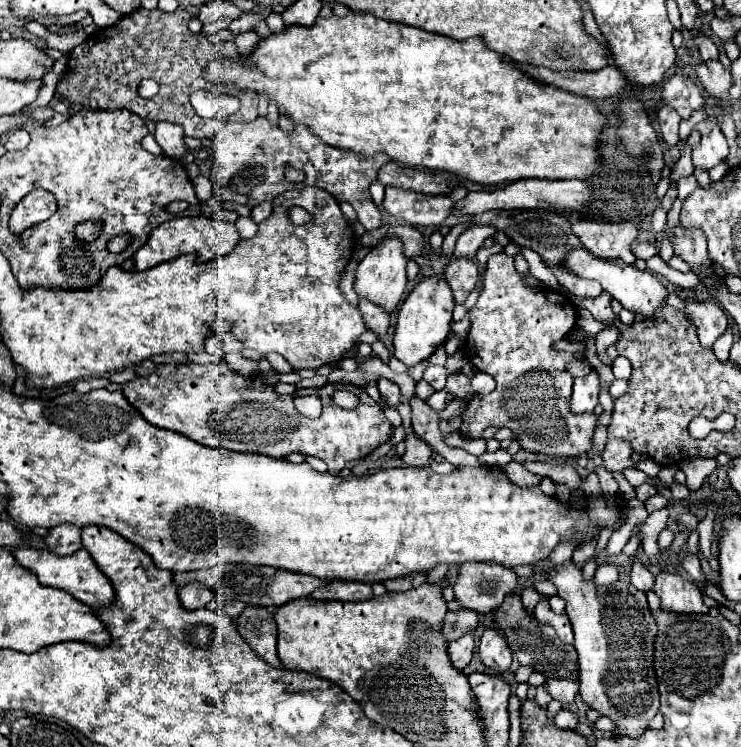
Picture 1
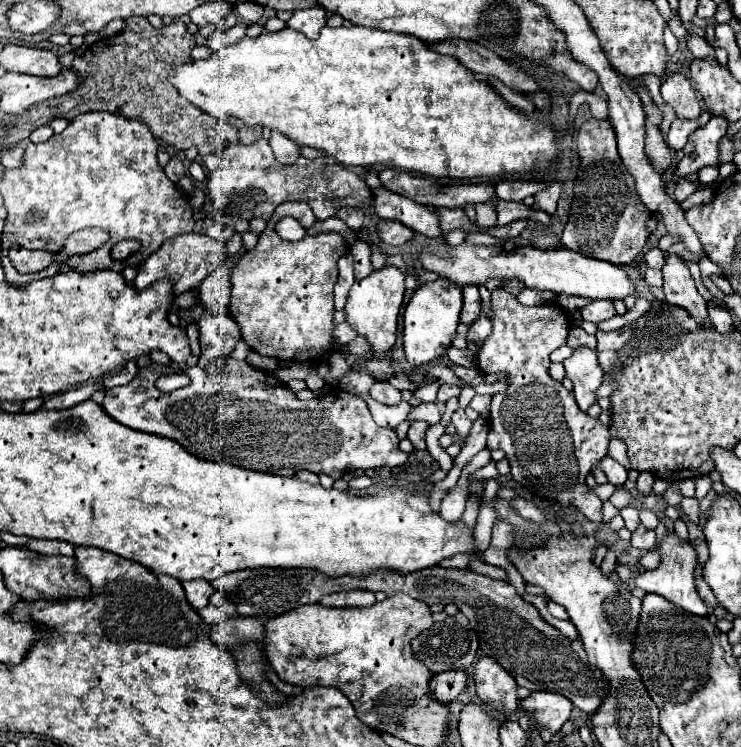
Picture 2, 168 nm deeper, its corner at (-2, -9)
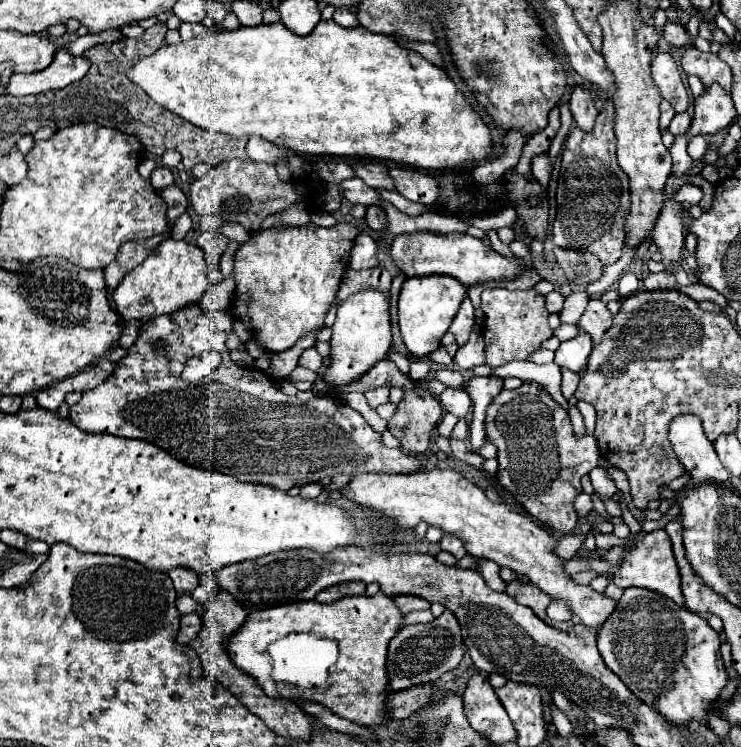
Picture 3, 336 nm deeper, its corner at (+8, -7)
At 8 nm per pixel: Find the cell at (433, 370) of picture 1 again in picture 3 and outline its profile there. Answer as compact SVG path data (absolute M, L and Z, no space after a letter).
M448 388L448 390L444 390L444 392L438 396L438 400L442 402L442 406L444 406L446 412L450 412L450 414L454 414L454 416L458 416L458 418L464 418L464 416L468 414L470 406L472 406L470 396L468 396L464 390L458 390L458 388Z

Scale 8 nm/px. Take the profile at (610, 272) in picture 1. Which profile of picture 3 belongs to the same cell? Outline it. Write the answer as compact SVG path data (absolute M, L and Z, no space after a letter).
M412 232L412 234L398 234L390 246L390 256L398 264L398 268L406 276L430 276L430 274L448 274L460 280L464 286L472 286L474 282L486 282L486 280L502 280L502 278L514 278L522 274L524 270L520 264L524 264L520 258L508 260L506 256L486 248L482 240L450 232Z

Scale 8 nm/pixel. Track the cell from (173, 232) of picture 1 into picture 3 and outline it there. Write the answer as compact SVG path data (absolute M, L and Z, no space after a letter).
M168 238L140 266L128 272L120 282L120 286L114 290L112 300L116 304L116 312L124 322L132 320L146 322L156 316L182 310L184 306L198 304L208 290L206 274L208 266L198 246L192 246L184 240L176 242Z

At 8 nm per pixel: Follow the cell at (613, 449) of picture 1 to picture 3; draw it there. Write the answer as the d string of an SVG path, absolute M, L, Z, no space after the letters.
M600 467L592 468L592 470L590 470L590 478L592 478L592 484L594 484L594 492L596 492L602 500L614 498L616 486L614 486L614 482L612 482L612 478L608 476L606 470L602 470Z

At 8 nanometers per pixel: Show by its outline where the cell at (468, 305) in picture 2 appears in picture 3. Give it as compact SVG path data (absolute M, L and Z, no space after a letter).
M466 298L458 310L458 314L454 316L454 322L450 326L450 332L456 336L456 344L464 346L468 342L470 330L474 326L474 308L470 304L470 298Z

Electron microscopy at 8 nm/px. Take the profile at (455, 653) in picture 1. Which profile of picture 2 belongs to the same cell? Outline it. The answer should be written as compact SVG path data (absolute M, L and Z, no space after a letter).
M462 670L440 672L438 676L432 678L430 690L436 696L436 700L452 702L466 688L466 680L468 680L468 674L462 672Z

